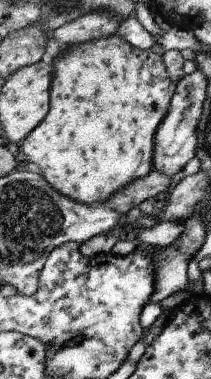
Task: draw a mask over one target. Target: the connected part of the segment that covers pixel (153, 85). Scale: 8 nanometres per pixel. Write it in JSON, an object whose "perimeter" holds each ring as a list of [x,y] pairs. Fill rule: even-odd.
{"perimeter":[[[117,34],[108,37],[101,37],[82,43],[75,43],[74,45],[67,45],[66,51],[59,53],[49,60],[53,76],[48,88],[48,111],[39,124],[31,129],[18,143],[16,153],[23,162],[33,162],[41,169],[43,178],[54,188],[59,194],[69,197],[77,202],[85,204],[103,204],[107,199],[111,198],[118,188],[132,183],[132,180],[145,176],[151,171],[152,161],[152,142],[155,129],[164,119],[165,113],[168,109],[169,99],[174,91],[173,84],[169,83],[165,67],[162,63],[161,55],[155,54],[151,49],[138,49],[130,46],[130,44]]]}

